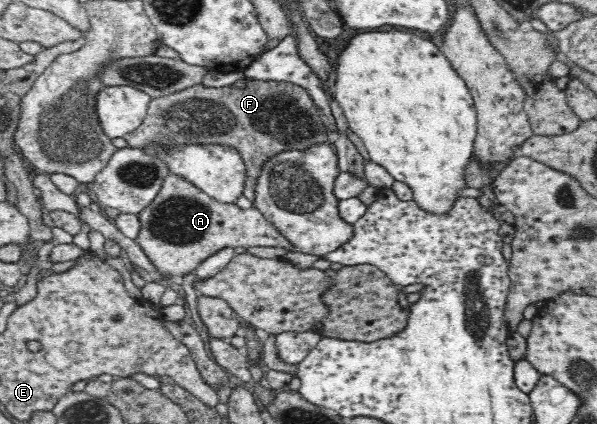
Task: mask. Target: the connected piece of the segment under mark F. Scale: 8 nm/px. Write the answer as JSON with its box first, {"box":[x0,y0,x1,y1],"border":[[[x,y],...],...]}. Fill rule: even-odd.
{"box":[125,75,330,202],"border":[[[238,75],[228,86],[206,87],[202,83],[185,88],[180,92],[162,95],[151,99],[142,124],[128,134],[125,139],[130,147],[142,148],[153,141],[162,147],[176,147],[190,144],[218,144],[232,146],[242,155],[247,168],[246,186],[243,194],[252,202],[255,199],[255,188],[262,167],[267,160],[282,151],[305,151],[318,144],[330,144],[330,128],[320,109],[302,86],[293,82],[276,82],[275,80],[254,80]]]}

